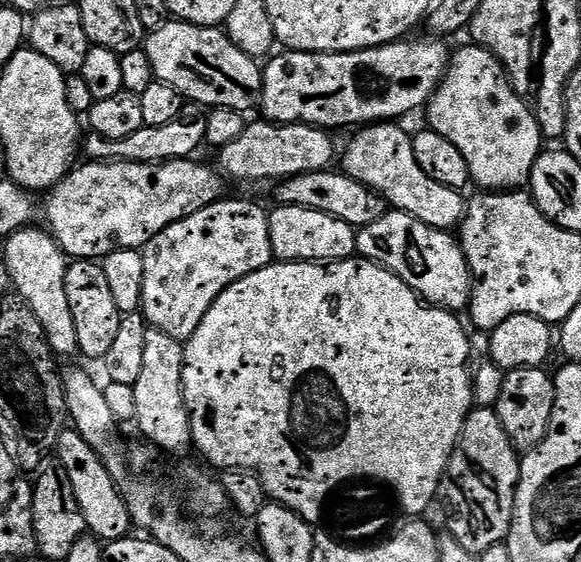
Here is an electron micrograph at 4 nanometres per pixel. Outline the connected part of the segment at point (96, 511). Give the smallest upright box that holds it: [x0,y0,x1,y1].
[55,427,134,543]

